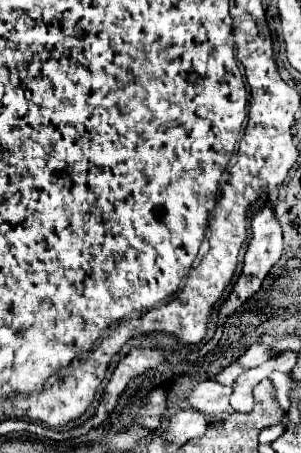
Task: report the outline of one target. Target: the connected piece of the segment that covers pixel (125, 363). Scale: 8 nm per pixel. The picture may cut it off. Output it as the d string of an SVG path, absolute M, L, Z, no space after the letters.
M132 348L120 362L118 366L114 368L108 384L106 384L106 390L102 394L102 402L106 404L108 412L114 410L114 404L116 404L116 398L124 392L126 384L138 376L138 374L144 374L152 368L156 368L160 362L164 360L164 352L162 348Z

